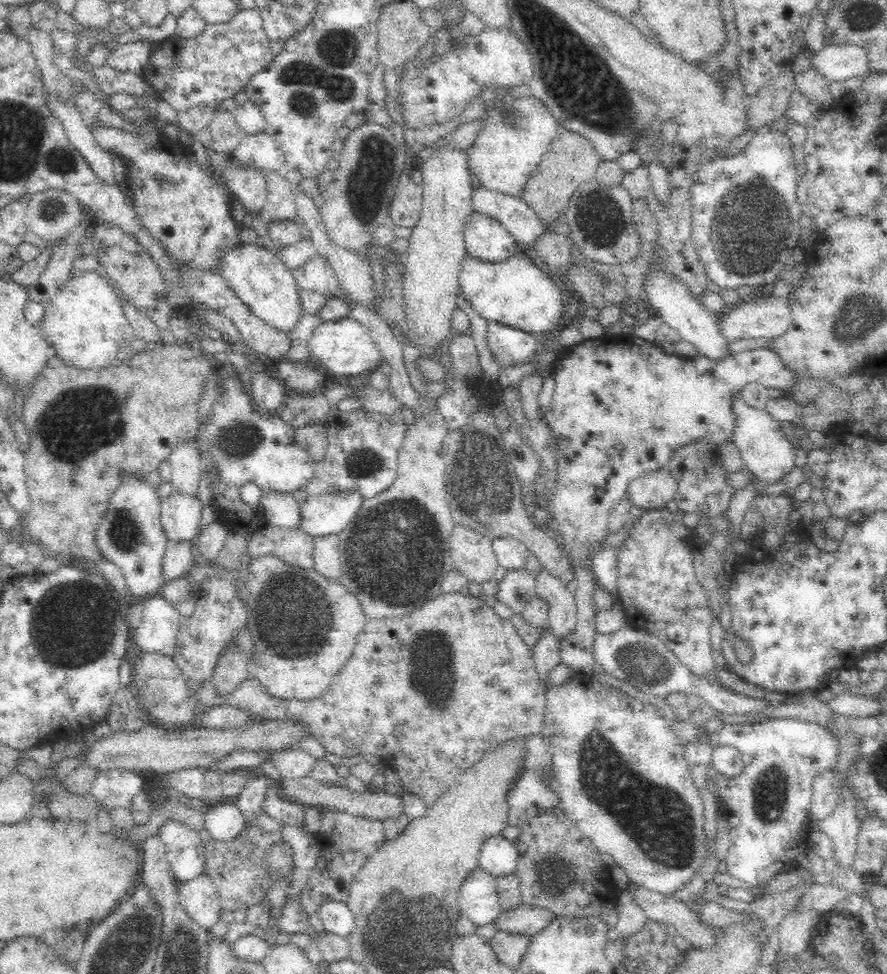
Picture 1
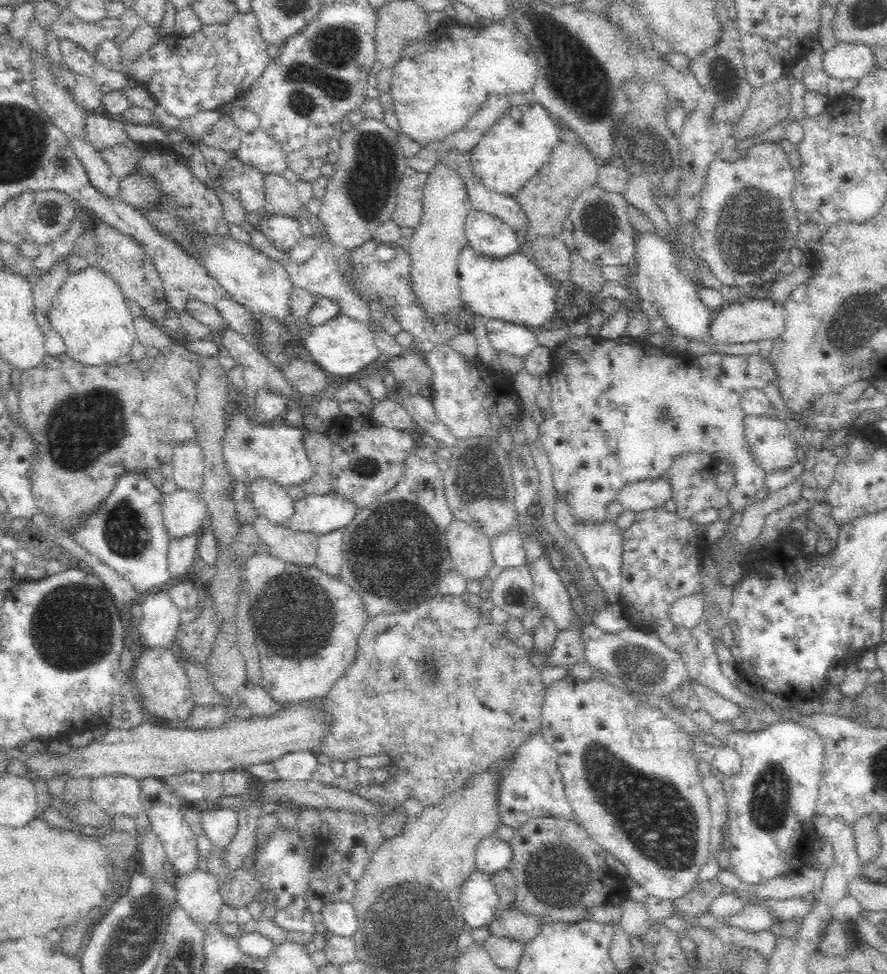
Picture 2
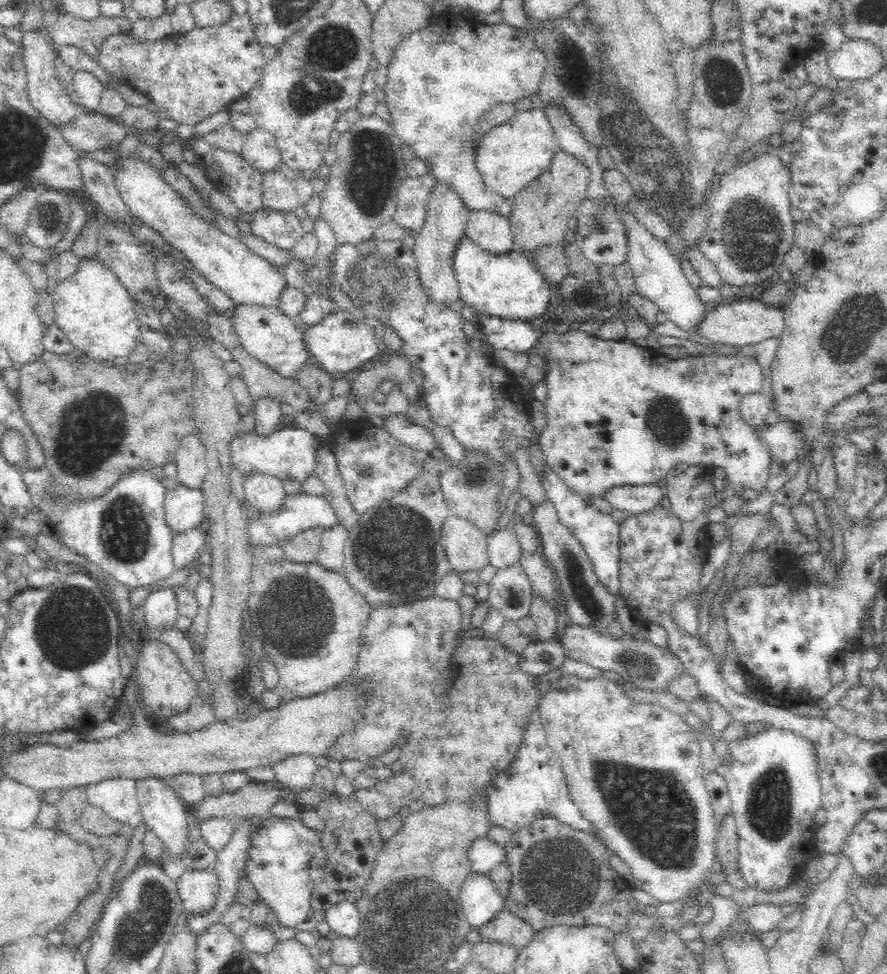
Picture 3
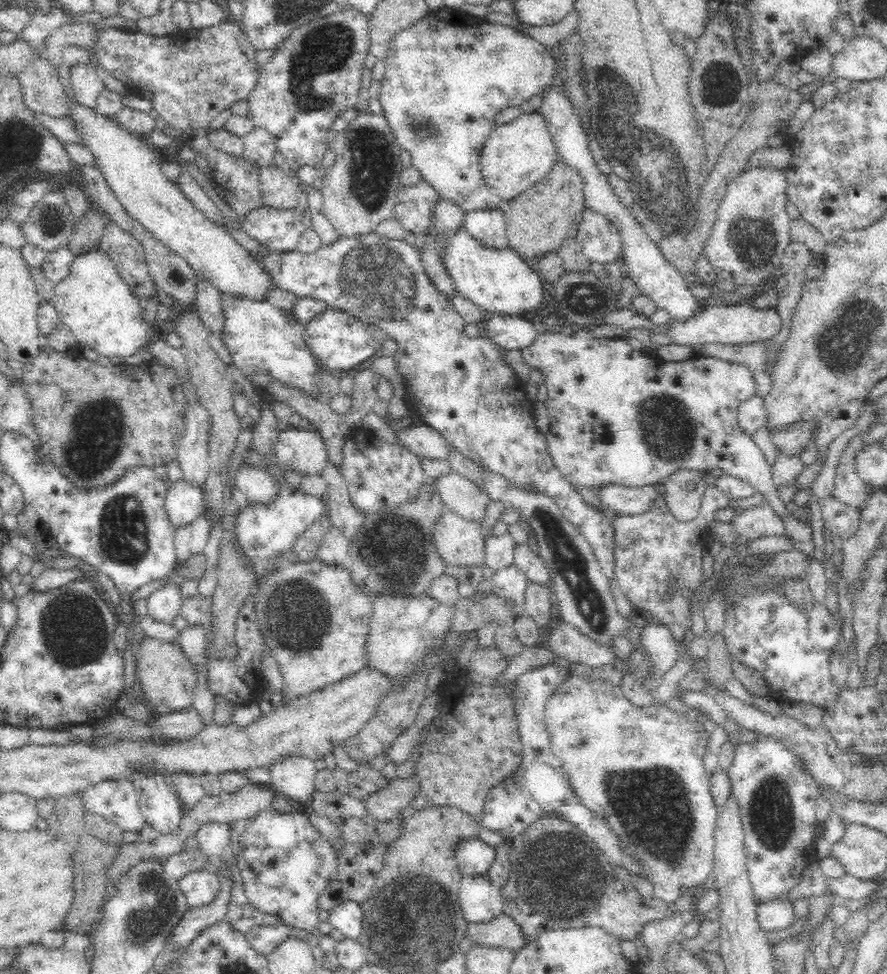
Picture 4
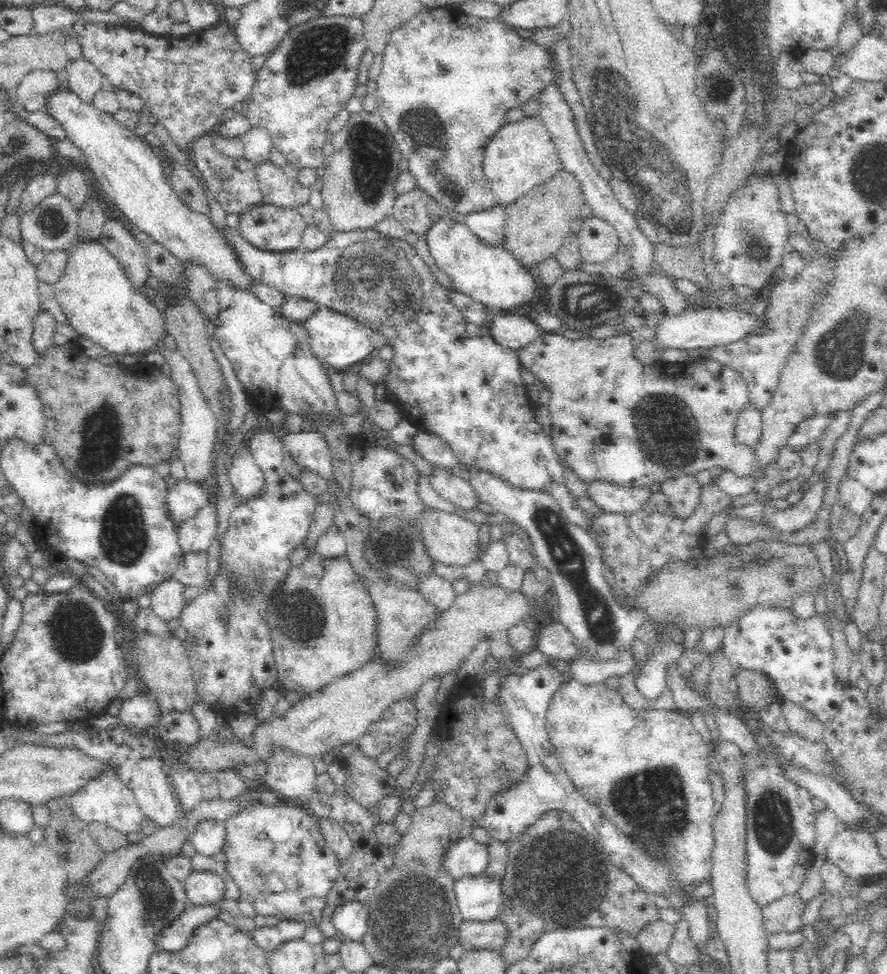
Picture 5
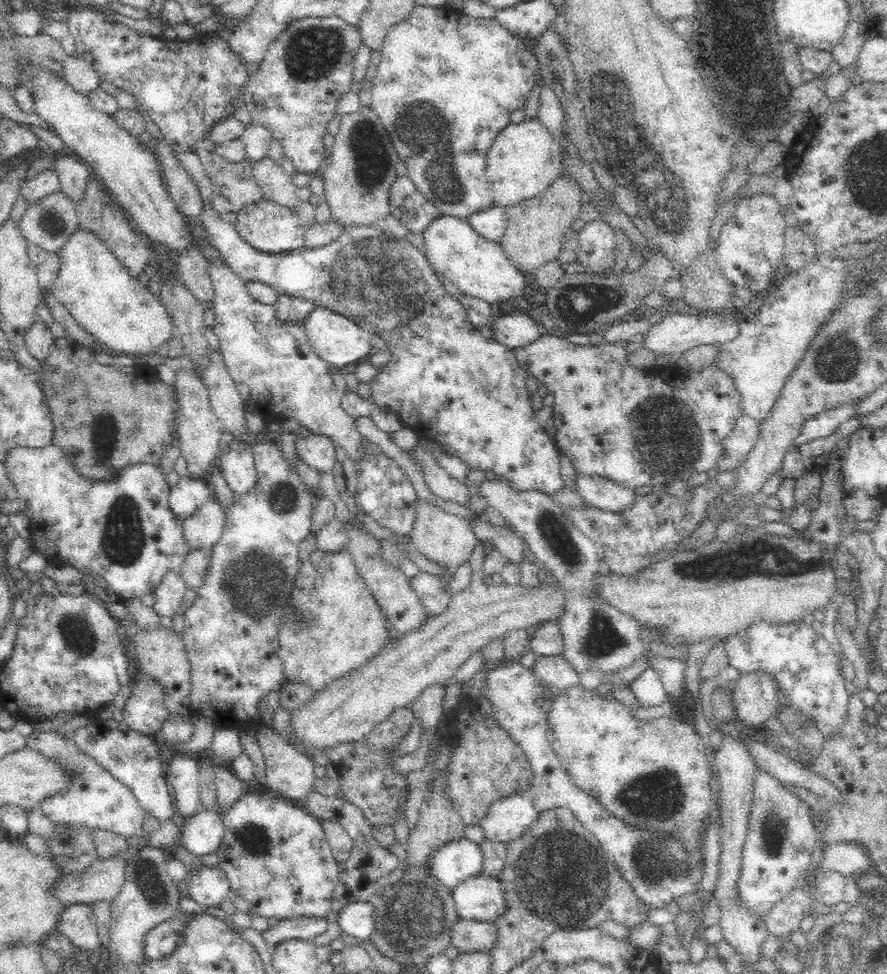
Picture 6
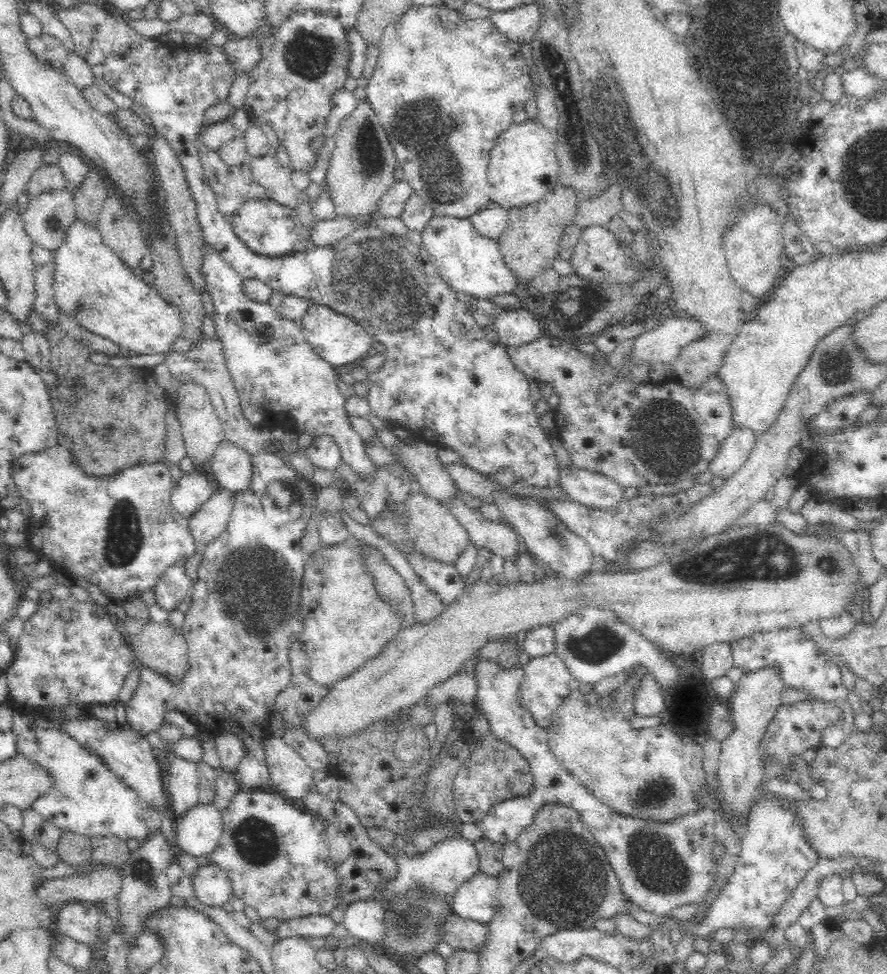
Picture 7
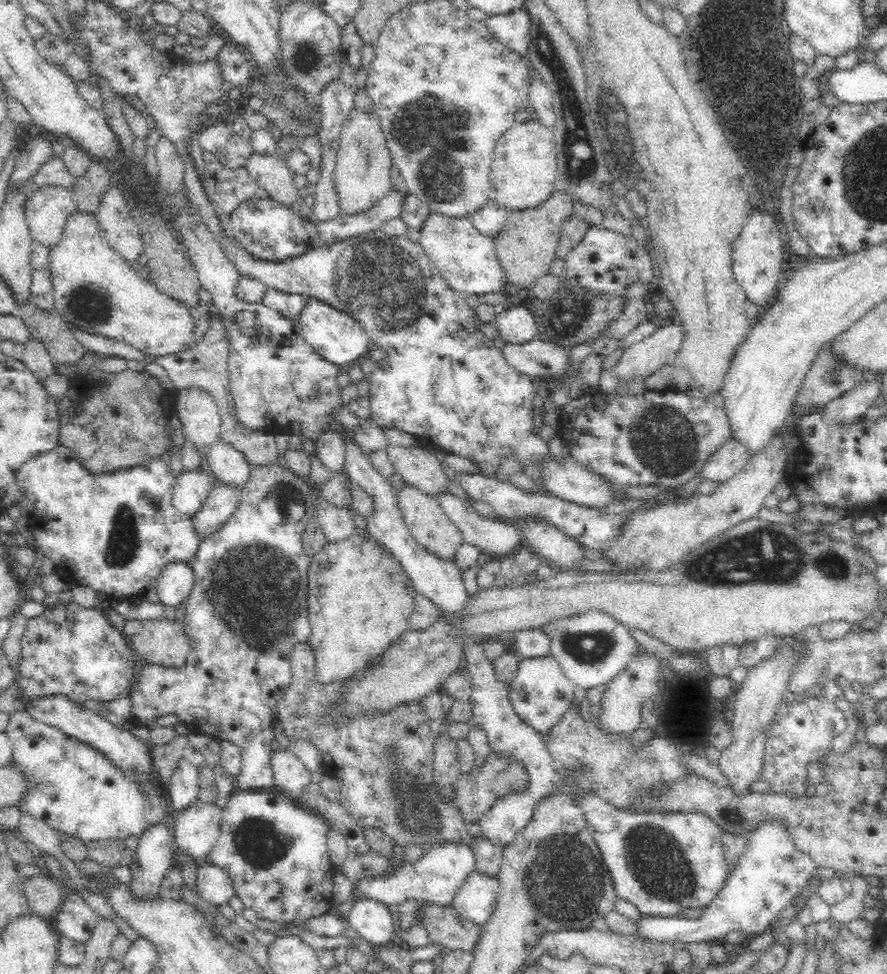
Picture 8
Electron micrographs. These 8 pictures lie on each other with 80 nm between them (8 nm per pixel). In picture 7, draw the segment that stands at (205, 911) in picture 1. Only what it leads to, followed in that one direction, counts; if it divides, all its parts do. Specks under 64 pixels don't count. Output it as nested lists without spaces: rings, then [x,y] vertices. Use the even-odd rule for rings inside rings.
[[[215,863],[200,866],[192,875],[194,895],[200,904],[223,906],[233,894],[232,881]]]

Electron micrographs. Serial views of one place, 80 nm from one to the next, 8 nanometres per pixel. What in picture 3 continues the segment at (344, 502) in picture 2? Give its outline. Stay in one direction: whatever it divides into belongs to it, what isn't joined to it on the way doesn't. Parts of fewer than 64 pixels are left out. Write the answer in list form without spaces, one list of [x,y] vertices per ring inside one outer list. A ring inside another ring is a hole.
[[[293,495],[287,497],[287,507],[283,513],[279,515],[261,515],[261,521],[256,521],[255,513],[247,517],[247,534],[249,540],[254,544],[265,545],[271,550],[270,540],[272,536],[286,538],[286,536],[299,536],[303,530],[308,528],[324,528],[331,529],[336,525],[343,524],[343,516],[339,516],[339,512],[335,509],[335,505],[328,499],[328,495],[305,496]]]

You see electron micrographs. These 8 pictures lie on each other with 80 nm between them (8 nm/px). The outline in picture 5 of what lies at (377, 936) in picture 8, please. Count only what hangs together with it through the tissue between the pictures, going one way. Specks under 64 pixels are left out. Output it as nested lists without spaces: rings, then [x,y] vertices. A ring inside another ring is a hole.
[[[350,901],[339,904],[328,916],[341,938],[361,942],[366,928],[367,914],[365,903]]]

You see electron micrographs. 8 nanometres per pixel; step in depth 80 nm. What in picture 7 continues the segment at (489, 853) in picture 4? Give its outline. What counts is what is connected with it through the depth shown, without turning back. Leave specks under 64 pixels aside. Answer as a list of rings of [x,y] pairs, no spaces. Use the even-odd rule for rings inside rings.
[[[463,836],[453,839],[444,839],[442,843],[435,844],[430,848],[428,852],[425,852],[421,857],[416,855],[415,857],[407,857],[403,852],[398,853],[395,856],[398,863],[398,874],[391,882],[388,882],[387,886],[382,890],[382,895],[388,897],[388,892],[404,892],[404,888],[412,888],[412,884],[419,884],[427,886],[428,888],[435,888],[439,892],[440,896],[446,897],[448,901],[451,901],[456,888],[463,882],[466,882],[469,878],[472,878],[475,874],[480,873],[480,859],[477,848],[473,841],[465,839]]]

